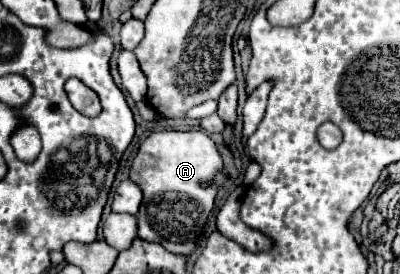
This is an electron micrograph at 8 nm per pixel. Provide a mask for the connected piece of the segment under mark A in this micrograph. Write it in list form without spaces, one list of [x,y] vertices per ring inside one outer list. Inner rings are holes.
[[[166,130],[166,132],[150,134],[142,142],[142,146],[130,166],[130,180],[136,182],[144,194],[140,212],[136,214],[138,236],[148,242],[162,244],[172,254],[192,254],[196,248],[196,240],[202,234],[204,224],[214,208],[214,198],[216,198],[218,188],[214,186],[212,180],[220,170],[222,170],[222,156],[206,132],[202,132],[202,130],[190,130],[190,132]]]

